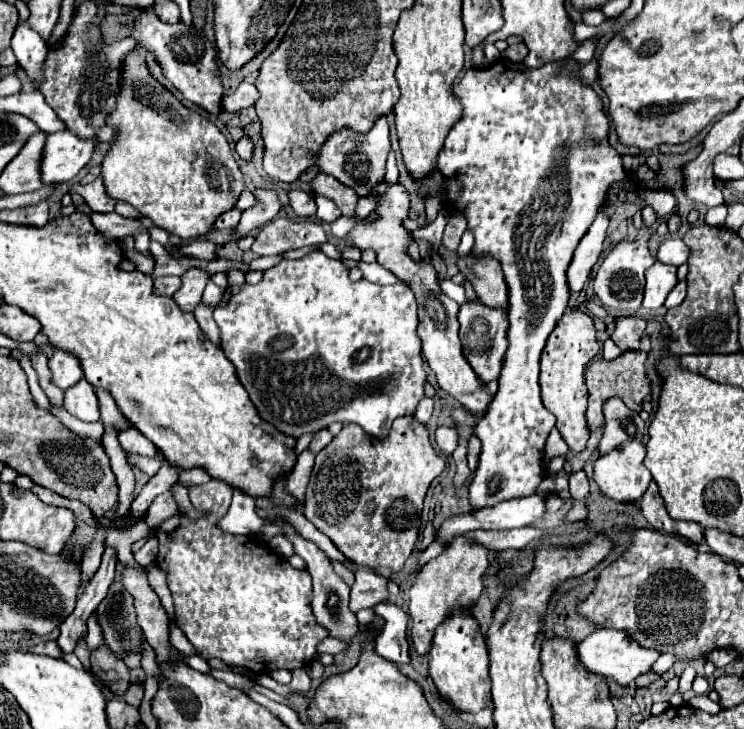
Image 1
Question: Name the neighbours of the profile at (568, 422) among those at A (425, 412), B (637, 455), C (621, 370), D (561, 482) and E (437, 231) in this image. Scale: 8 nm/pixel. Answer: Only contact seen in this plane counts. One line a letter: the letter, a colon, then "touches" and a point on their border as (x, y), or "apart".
A: apart
B: apart
C: touches (586, 399)
D: apart
E: apart

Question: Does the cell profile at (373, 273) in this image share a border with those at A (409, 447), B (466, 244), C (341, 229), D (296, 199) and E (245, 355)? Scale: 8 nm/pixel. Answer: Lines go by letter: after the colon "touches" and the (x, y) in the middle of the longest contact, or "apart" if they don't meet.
A: apart
B: apart
C: apart
D: apart
E: touches (380, 284)

